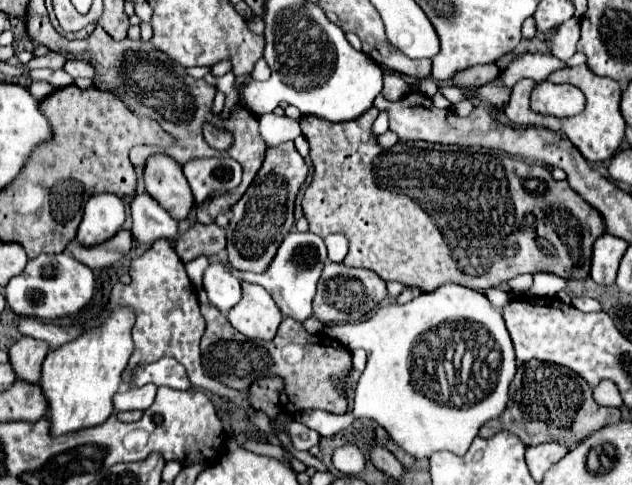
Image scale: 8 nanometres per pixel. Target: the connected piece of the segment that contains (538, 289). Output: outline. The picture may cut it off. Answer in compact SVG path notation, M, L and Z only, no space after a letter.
M537 272L533 274L533 288L529 289L528 294L530 297L553 298L567 286L569 286L567 278L561 278L551 272Z

